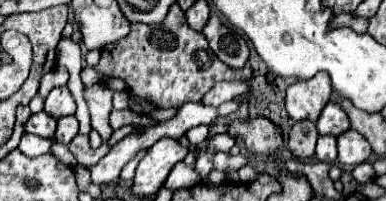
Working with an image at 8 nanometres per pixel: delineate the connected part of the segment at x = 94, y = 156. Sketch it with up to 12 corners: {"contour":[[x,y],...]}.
{"contour":[[77,134],[68,148],[78,165],[90,168],[109,152],[94,150],[88,135]]}

